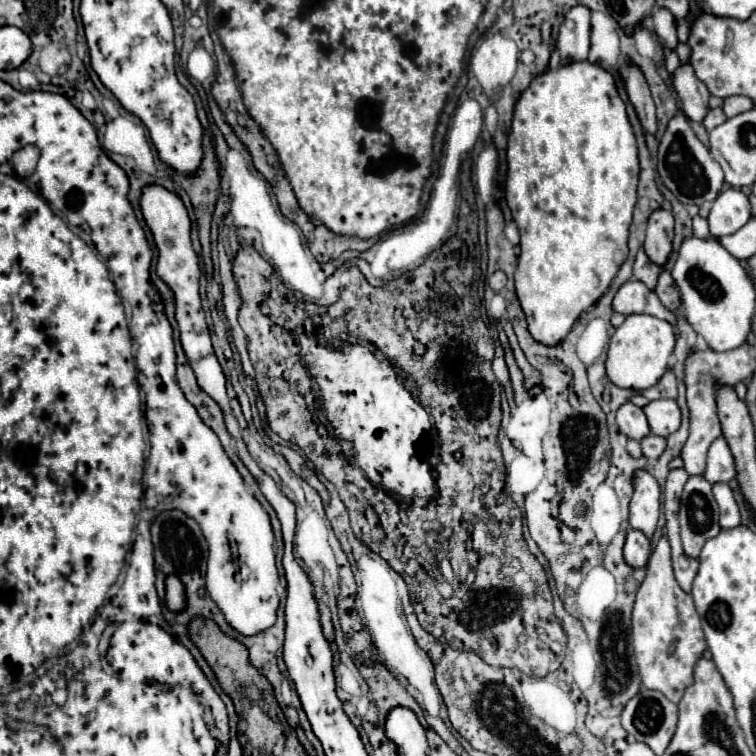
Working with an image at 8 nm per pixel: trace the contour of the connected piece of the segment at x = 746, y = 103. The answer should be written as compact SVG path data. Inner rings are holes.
M729 96L729 98L725 98L725 104L723 104L723 110L729 118L737 116L741 112L747 112L751 108L753 108L753 100L747 96Z

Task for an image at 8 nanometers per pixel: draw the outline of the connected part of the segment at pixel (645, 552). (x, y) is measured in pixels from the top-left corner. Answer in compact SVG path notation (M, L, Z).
M629 530L623 554L625 554L625 562L631 568L645 568L651 556L651 542L639 530Z

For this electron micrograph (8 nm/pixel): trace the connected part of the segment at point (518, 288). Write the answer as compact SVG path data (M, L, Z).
M575 62L569 66L559 66L555 70L545 70L541 78L535 78L531 86L521 94L521 98L515 104L515 114L513 114L513 126L509 134L509 146L507 146L507 186L505 186L505 198L507 204L513 212L513 220L519 226L521 234L521 254L519 254L519 266L515 272L515 292L519 298L519 304L527 316L527 328L533 340L545 344L545 346L559 346L569 330L573 328L575 320L587 312L611 286L615 274L619 272L621 264L629 256L627 240L629 240L629 226L631 226L631 216L637 200L637 180L639 180L639 160L637 160L637 142L635 134L631 130L627 110L623 100L617 94L613 76L605 72L599 64L589 64L589 62Z

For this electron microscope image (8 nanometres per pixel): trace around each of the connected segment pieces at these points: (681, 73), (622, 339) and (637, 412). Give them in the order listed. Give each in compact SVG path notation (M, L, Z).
M689 64L679 66L673 78L673 86L677 90L677 96L681 100L683 114L693 122L703 122L705 114L709 112L709 90L707 86L693 74L693 68Z
M629 314L611 336L607 352L607 376L619 388L631 388L637 392L651 388L665 374L669 356L673 354L673 346L675 334L669 322L649 314Z
M627 402L617 410L617 426L627 438L633 440L643 440L651 432L643 410L637 408L633 402Z

